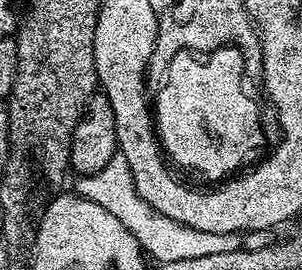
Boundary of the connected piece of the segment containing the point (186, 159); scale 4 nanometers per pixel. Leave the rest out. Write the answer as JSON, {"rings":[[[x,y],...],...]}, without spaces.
{"rings":[[[218,46],[204,53],[204,58],[197,55],[195,52],[184,52],[169,64],[163,84],[153,98],[155,129],[159,145],[172,163],[175,161],[203,178],[227,180],[244,168],[254,167],[264,157],[263,145],[267,138],[263,135],[263,114],[259,111],[258,100],[247,87],[249,71],[243,62],[243,53],[236,46]]]}

